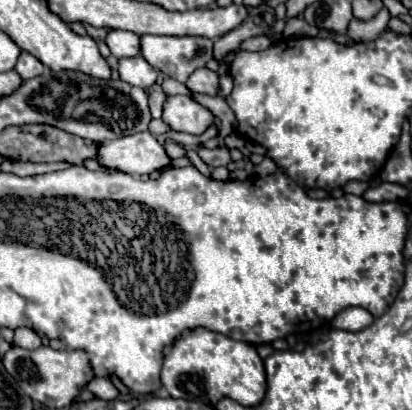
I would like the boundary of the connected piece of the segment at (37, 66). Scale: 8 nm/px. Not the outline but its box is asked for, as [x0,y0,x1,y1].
[16,51,44,79]

